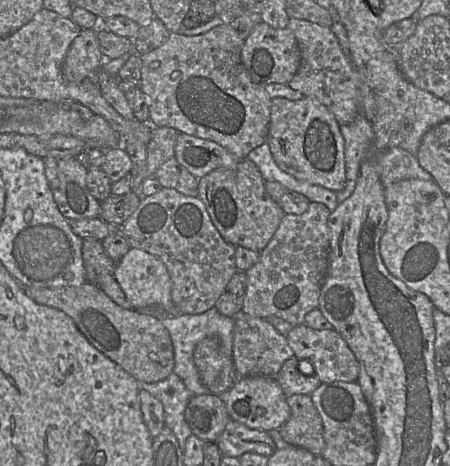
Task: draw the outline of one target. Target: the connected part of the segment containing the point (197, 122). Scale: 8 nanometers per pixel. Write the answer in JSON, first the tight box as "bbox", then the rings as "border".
{"bbox":[139,23,272,159],"border":[[[223,23],[200,35],[170,33],[160,47],[140,55],[139,88],[148,99],[149,124],[170,127],[185,134],[211,140],[240,159],[247,158],[255,148],[267,142],[272,99],[265,85],[254,83],[241,60],[245,39],[230,24]]]}

